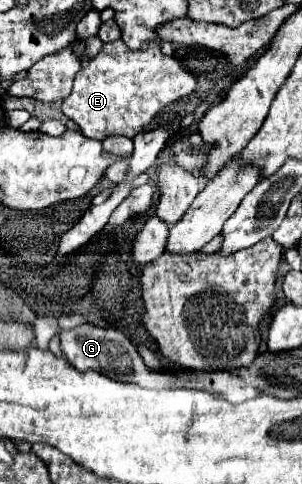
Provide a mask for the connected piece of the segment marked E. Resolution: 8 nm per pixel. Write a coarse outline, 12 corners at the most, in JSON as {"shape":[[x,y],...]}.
{"shape":[[104,43],[62,111],[90,139],[134,137],[196,78],[150,43]]}

